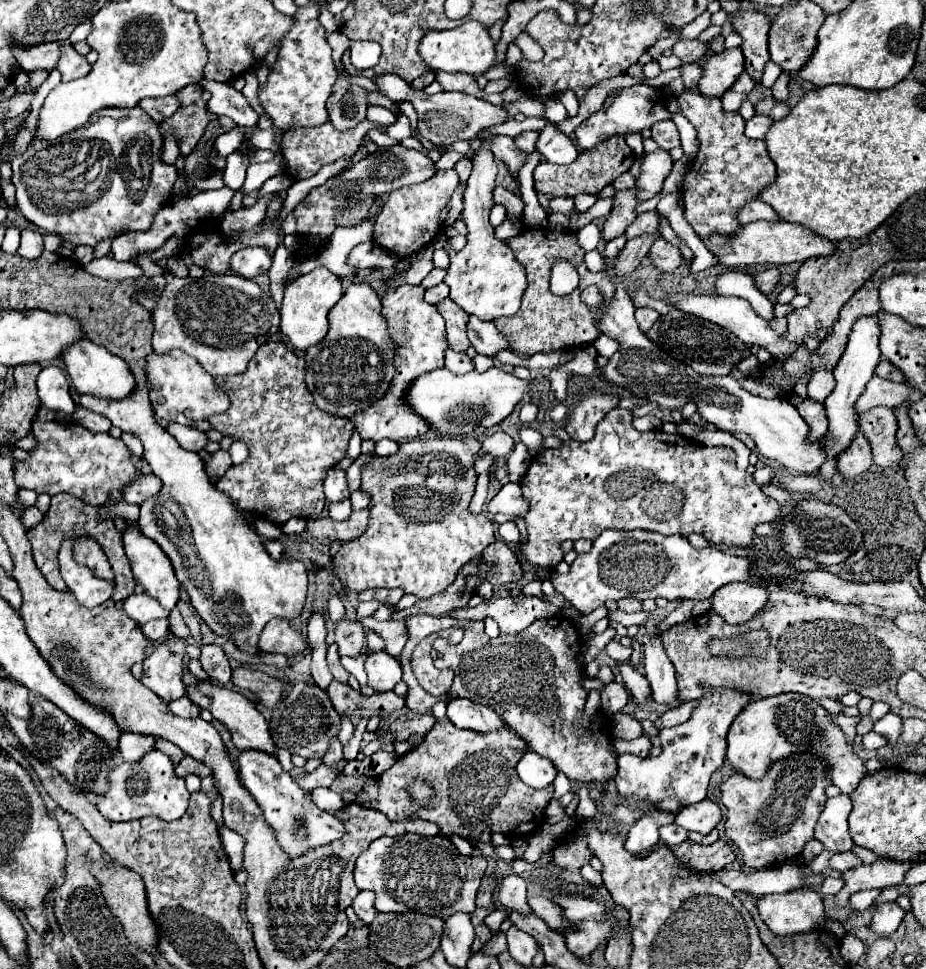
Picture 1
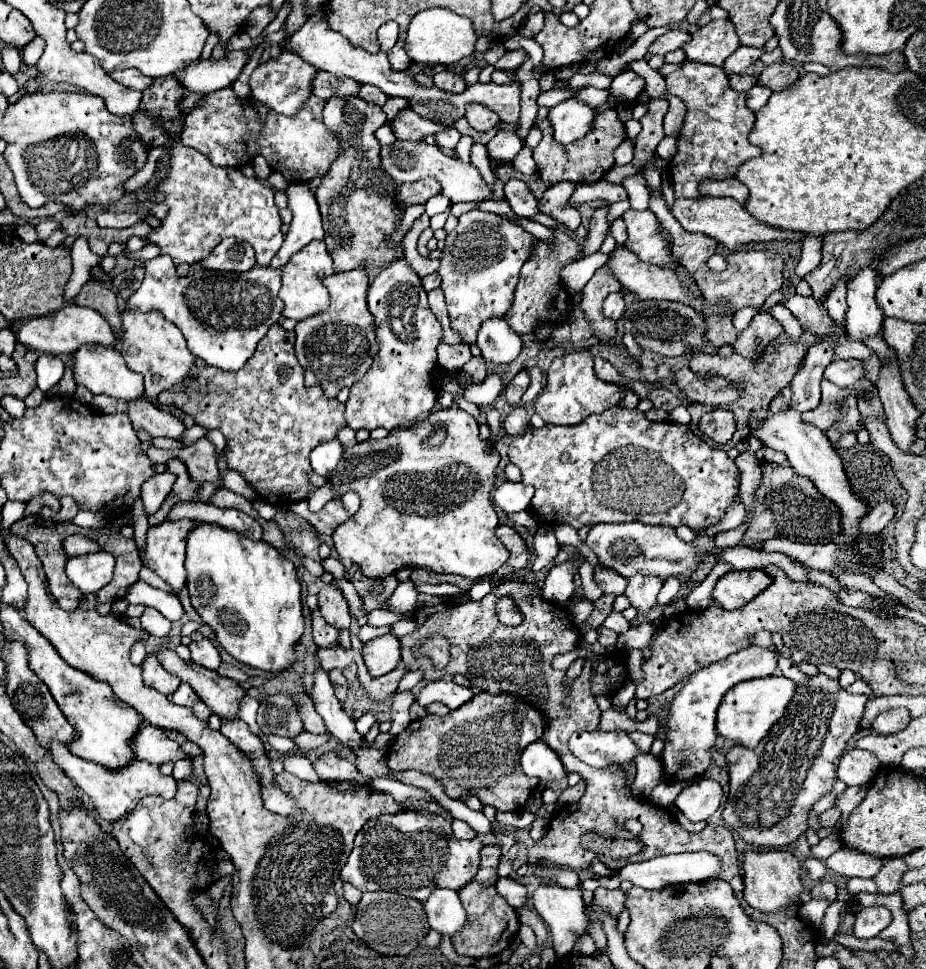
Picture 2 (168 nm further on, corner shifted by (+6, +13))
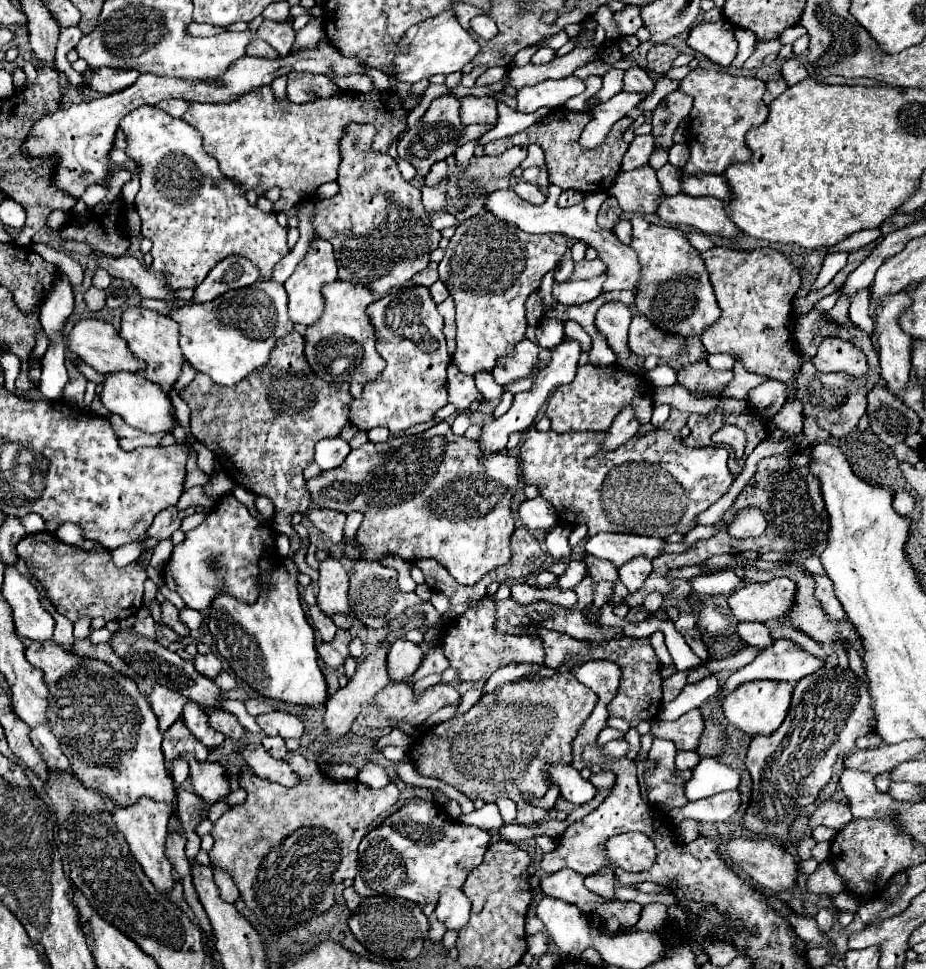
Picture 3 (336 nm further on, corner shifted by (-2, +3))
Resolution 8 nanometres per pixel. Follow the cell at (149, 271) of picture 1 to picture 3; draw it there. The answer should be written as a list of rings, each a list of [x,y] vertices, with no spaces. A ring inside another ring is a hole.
[[[90,286],[88,292],[84,294],[84,300],[86,300],[86,306],[88,306],[90,312],[98,312],[98,310],[102,310],[106,306],[106,292]]]

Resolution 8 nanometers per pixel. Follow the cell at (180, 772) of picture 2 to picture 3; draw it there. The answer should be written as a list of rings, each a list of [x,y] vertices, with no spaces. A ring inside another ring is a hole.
[[[174,758],[174,760],[172,760],[172,778],[174,778],[174,782],[180,786],[180,784],[188,778],[188,774],[190,774],[190,770],[188,770],[188,760],[184,760],[184,758]]]

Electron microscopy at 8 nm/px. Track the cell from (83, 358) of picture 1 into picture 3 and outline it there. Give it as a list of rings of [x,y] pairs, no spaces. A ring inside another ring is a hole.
[[[116,372],[116,374],[106,376],[100,400],[108,408],[108,412],[122,416],[128,426],[134,426],[148,434],[172,432],[172,428],[176,424],[176,412],[170,402],[170,396],[160,386],[154,386],[154,382],[142,378],[142,374]]]

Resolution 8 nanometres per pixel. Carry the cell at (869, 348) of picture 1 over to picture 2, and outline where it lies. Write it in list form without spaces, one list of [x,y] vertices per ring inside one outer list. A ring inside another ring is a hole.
[[[876,258],[868,268],[860,270],[856,278],[852,278],[848,282],[848,312],[846,312],[846,336],[850,340],[860,340],[864,342],[870,336],[880,334],[882,330],[882,320],[884,320],[884,312],[878,308],[876,300],[874,300],[874,292],[876,292],[876,276],[878,276],[878,260]]]

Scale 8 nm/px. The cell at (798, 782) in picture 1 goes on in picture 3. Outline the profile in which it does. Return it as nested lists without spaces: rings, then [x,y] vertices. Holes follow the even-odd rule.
[[[826,666],[818,672],[802,678],[794,692],[792,704],[782,726],[768,736],[754,736],[746,756],[746,768],[752,776],[752,802],[746,810],[744,822],[746,828],[758,836],[768,838],[790,838],[790,824],[798,818],[800,810],[810,806],[820,790],[832,780],[832,768],[840,756],[848,756],[856,748],[856,738],[868,736],[876,728],[876,718],[870,708],[870,694],[866,682],[858,678],[850,668],[842,670],[840,666]]]

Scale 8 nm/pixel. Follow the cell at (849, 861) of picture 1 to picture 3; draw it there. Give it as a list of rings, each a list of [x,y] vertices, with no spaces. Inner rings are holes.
[[[804,836],[804,838],[800,838],[800,840],[798,840],[798,844],[796,844],[796,846],[798,846],[798,856],[800,856],[800,860],[810,859],[812,857],[811,850],[815,845],[816,841],[812,836]]]

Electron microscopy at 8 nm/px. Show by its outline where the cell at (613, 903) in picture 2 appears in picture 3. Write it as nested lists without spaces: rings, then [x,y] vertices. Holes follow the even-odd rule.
[[[602,866],[602,870],[598,870],[598,874],[590,874],[584,880],[586,888],[598,896],[602,896],[606,902],[614,900],[614,870],[610,866]]]

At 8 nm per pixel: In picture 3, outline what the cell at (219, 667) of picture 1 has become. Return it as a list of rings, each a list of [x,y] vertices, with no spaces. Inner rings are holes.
[[[210,652],[210,654],[196,654],[194,656],[194,666],[196,666],[196,670],[200,672],[200,674],[204,674],[206,678],[216,678],[218,676],[218,672],[222,670],[222,664],[220,664],[220,660]]]

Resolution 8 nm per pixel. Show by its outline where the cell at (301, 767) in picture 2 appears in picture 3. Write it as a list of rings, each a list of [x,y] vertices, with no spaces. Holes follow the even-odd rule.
[[[248,742],[248,744],[242,744],[238,748],[238,754],[250,764],[252,772],[260,778],[266,778],[270,782],[278,782],[282,786],[296,786],[298,784],[298,776],[290,770],[288,762],[286,760],[276,760],[272,758],[264,748],[262,744],[256,744],[256,742]]]

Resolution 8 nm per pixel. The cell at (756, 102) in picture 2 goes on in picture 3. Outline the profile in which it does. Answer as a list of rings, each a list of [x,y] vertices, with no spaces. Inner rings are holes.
[[[780,78],[780,80],[772,80],[772,82],[766,86],[764,102],[766,102],[766,104],[770,104],[770,102],[772,102],[774,98],[778,98],[786,88],[788,88],[788,84],[786,84],[786,80],[784,80],[784,78]]]

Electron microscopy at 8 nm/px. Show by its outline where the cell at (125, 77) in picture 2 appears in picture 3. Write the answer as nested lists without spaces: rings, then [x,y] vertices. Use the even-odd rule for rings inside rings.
[[[108,66],[92,68],[94,78],[90,78],[90,88],[100,94],[112,94],[128,88],[140,74],[138,70],[110,70]]]

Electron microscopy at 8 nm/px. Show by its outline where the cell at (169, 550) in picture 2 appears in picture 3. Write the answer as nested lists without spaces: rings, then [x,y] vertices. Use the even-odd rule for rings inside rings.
[[[226,494],[206,520],[198,528],[186,532],[182,544],[174,546],[164,570],[164,582],[194,610],[208,608],[212,600],[224,592],[240,602],[254,604],[262,592],[262,574],[276,570],[280,562],[274,540],[276,536],[270,526],[252,516],[232,494]]]

